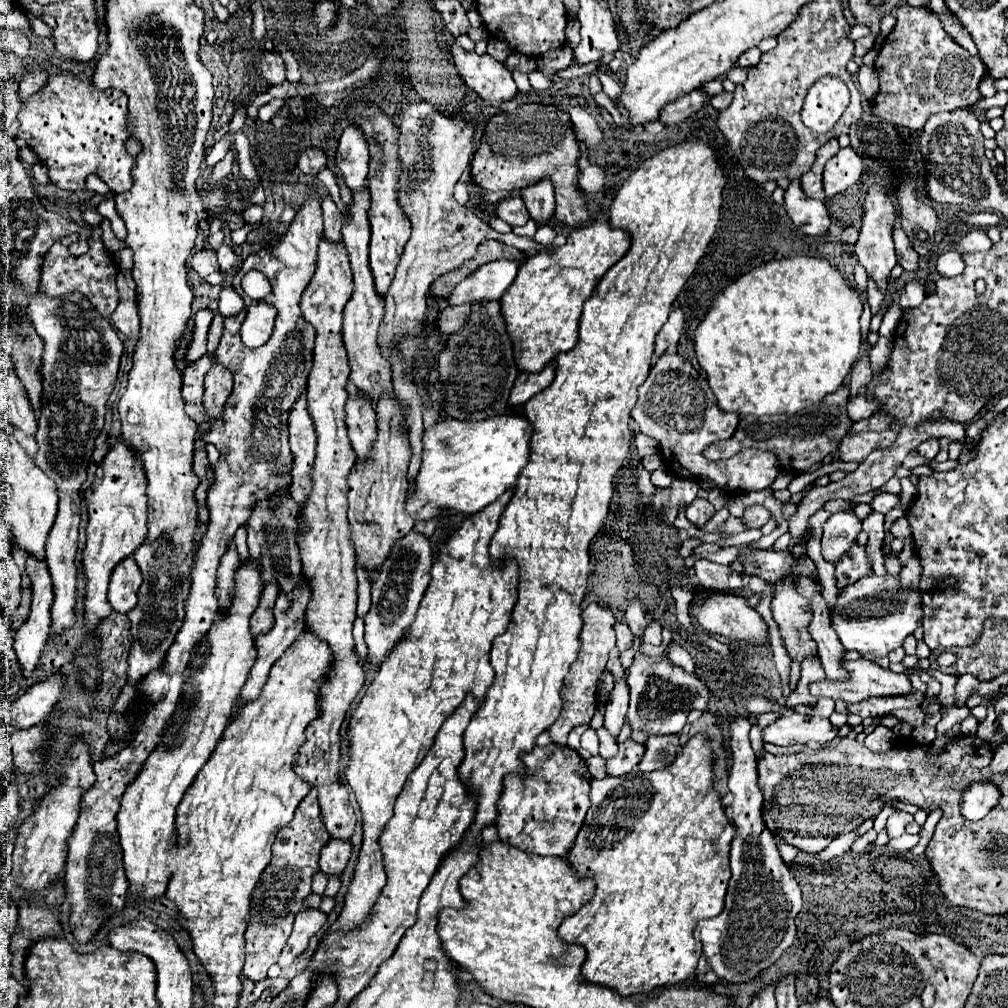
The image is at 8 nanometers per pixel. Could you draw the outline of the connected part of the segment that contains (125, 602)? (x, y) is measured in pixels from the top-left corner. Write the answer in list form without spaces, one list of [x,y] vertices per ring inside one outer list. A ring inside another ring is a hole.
[[[128,556],[126,560],[122,560],[122,564],[118,564],[112,572],[110,578],[110,590],[108,590],[108,600],[110,606],[116,612],[126,614],[130,608],[136,606],[138,598],[136,592],[142,584],[142,572],[136,564],[136,560],[132,556]]]

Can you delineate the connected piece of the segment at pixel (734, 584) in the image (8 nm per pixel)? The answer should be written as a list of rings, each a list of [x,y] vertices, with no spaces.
[[[694,568],[698,584],[712,590],[736,592],[742,588],[742,576],[732,568]]]

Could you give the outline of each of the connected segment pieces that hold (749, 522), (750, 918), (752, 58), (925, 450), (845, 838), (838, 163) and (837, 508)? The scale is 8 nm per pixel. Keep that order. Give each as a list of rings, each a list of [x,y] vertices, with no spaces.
[[[760,504],[746,508],[746,512],[742,516],[742,520],[748,528],[762,528],[768,522],[768,518],[770,518],[770,512]]]
[[[738,716],[730,724],[730,750],[734,754],[734,762],[730,768],[730,780],[728,788],[734,794],[734,806],[732,808],[732,820],[738,828],[738,836],[732,840],[732,850],[730,850],[730,866],[732,866],[732,878],[728,882],[728,892],[726,892],[726,906],[724,910],[710,920],[700,920],[696,936],[700,938],[704,946],[704,954],[708,956],[710,968],[718,974],[720,980],[730,982],[730,984],[740,984],[746,982],[762,972],[762,968],[770,968],[788,946],[792,946],[796,938],[796,922],[794,918],[798,916],[802,908],[802,890],[798,886],[798,880],[794,872],[786,866],[786,862],[780,856],[780,850],[776,846],[774,834],[766,828],[764,818],[762,818],[762,808],[764,808],[764,796],[758,788],[758,770],[756,770],[756,756],[752,752],[750,740],[750,722],[746,716]]]
[[[750,48],[750,50],[746,50],[740,58],[738,58],[738,66],[744,66],[744,68],[750,68],[750,66],[754,66],[754,64],[758,64],[758,60],[760,60],[760,56],[762,56],[762,52],[758,50],[758,48]]]
[[[930,438],[918,446],[918,454],[928,458],[928,460],[932,460],[938,452],[940,452],[940,440],[938,438]]]
[[[858,828],[852,830],[852,832],[848,832],[848,834],[838,836],[838,838],[830,844],[830,860],[836,858],[836,856],[842,856],[844,852],[848,852],[848,850],[852,848],[852,844],[856,842],[856,838],[858,838]]]
[[[850,146],[842,148],[824,166],[826,196],[832,198],[834,194],[848,190],[852,184],[856,184],[860,180],[860,174],[862,174],[862,158]]]
[[[832,500],[832,502],[826,502],[826,506],[824,506],[824,510],[828,510],[830,514],[834,514],[834,512],[844,512],[844,510],[854,510],[854,502],[850,502],[850,500]]]

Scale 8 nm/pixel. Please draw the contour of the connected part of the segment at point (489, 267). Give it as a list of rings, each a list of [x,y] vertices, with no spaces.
[[[498,260],[480,266],[474,274],[462,280],[452,294],[448,304],[470,304],[476,300],[498,300],[518,274],[518,264],[510,260]]]

